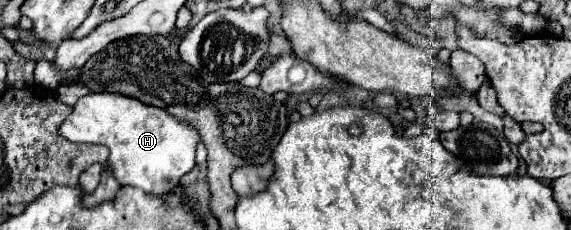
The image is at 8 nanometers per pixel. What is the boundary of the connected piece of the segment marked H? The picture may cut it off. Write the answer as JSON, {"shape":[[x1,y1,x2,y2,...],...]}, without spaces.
{"shape":[[90,93,74,105,58,135,70,143,100,143,108,147,108,173,120,183,142,189,148,195,166,195,194,167,194,151,200,135,192,123,180,123,160,107,146,105,132,97,112,93]]}

